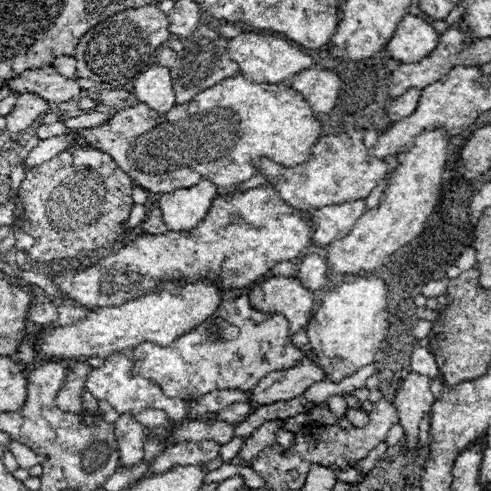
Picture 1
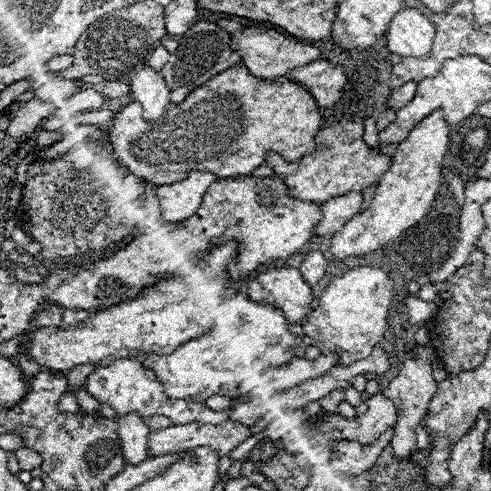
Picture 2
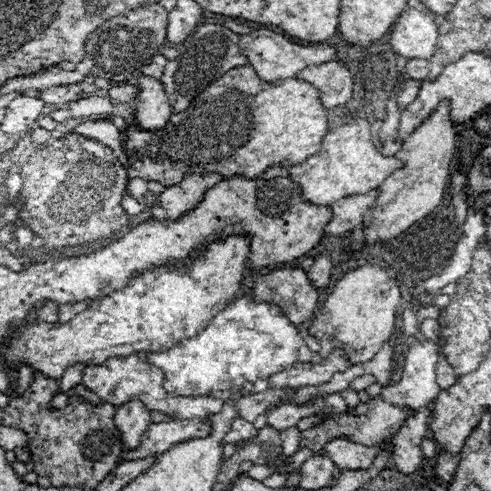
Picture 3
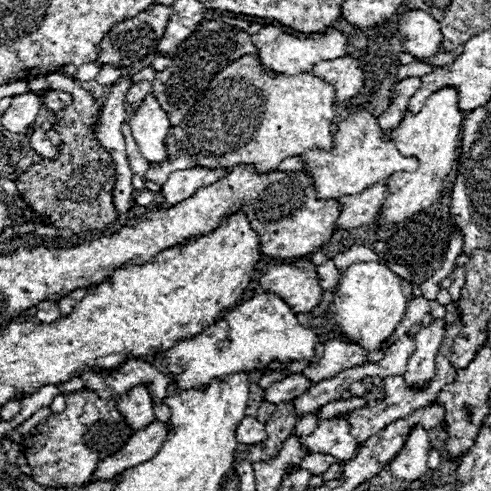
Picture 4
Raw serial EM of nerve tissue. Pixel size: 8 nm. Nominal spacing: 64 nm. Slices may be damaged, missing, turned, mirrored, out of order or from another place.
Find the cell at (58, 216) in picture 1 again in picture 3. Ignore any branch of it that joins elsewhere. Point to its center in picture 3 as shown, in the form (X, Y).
(73, 192)

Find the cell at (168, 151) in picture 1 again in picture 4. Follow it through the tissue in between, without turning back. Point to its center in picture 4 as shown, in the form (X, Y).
(248, 116)

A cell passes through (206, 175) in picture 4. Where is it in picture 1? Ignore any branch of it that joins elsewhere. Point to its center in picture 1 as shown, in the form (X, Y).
(183, 209)

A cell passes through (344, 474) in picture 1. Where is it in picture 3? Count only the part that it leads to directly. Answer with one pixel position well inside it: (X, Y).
(345, 454)

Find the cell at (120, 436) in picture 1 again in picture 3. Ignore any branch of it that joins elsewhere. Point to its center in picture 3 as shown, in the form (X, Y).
(133, 419)

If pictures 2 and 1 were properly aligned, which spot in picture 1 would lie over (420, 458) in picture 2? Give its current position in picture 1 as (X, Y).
(423, 463)

